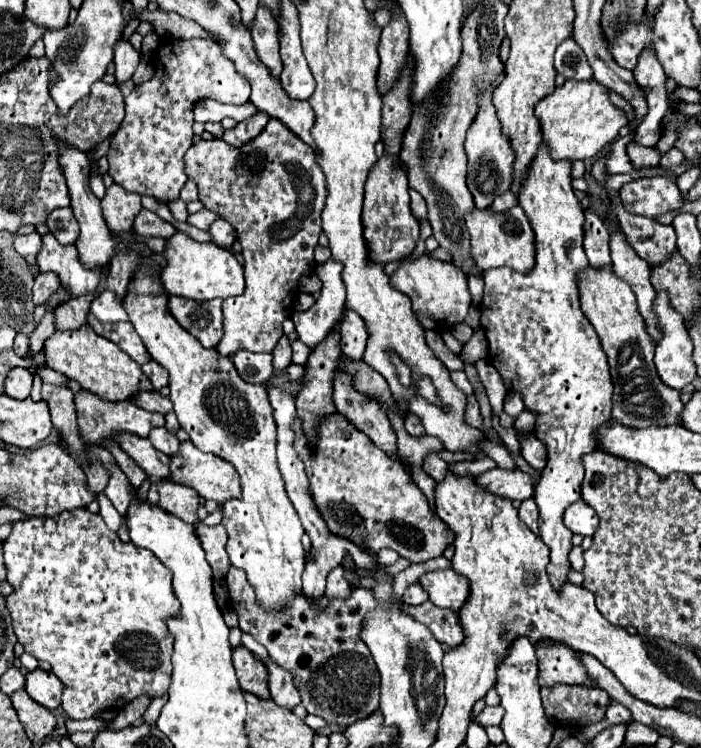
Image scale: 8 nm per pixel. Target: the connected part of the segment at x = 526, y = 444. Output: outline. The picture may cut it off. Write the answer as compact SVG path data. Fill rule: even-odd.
M534 433L530 435L530 439L520 437L520 445L522 445L522 457L528 461L528 465L534 467L536 471L542 471L546 467L546 445L538 441Z

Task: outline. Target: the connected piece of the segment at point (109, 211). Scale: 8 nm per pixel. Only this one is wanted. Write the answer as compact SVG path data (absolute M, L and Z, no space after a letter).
M118 183L106 189L106 195L102 199L102 213L106 219L108 229L114 233L130 231L134 217L142 211L142 197L130 191L124 191Z

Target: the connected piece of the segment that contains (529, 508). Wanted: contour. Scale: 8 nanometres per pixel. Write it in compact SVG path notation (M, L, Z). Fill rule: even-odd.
M524 499L520 505L520 519L530 527L532 533L538 533L538 507L534 499Z

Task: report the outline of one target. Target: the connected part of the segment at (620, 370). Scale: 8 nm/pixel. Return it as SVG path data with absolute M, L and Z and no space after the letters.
M588 267L580 275L580 303L584 315L590 319L596 333L600 335L602 347L608 355L614 383L612 419L634 429L642 429L648 425L680 425L680 413L684 409L684 403L680 401L682 393L664 387L664 383L660 383L656 375L654 339L644 327L644 319L636 307L636 295L628 287L628 283L618 279L614 271Z

